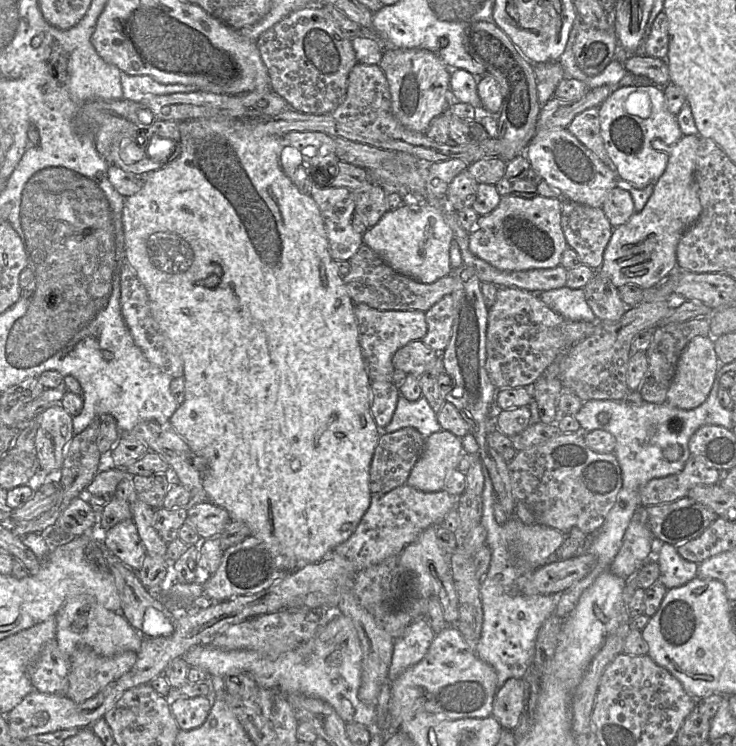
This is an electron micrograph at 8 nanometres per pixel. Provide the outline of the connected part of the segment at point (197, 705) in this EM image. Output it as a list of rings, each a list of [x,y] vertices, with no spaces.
[[[172,696],[170,709],[180,730],[192,730],[200,727],[206,720],[212,707],[211,698]]]

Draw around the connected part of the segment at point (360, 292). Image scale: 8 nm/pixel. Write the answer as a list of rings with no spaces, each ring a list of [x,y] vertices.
[[[363,244],[350,259],[351,270],[343,277],[344,283],[354,304],[364,303],[377,310],[427,312],[445,295],[452,294],[455,279],[452,274],[444,276],[434,283],[426,284],[405,276],[394,270],[369,246]]]

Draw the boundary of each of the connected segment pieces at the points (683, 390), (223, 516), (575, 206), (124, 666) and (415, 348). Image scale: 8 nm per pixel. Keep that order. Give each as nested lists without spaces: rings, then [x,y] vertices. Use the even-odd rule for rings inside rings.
[[[696,336],[682,351],[674,377],[667,393],[667,402],[680,409],[693,409],[701,405],[708,397],[718,367],[718,358],[714,349],[714,338]]]
[[[209,500],[192,503],[186,520],[201,539],[217,538],[232,521],[229,513]]]
[[[562,198],[561,204],[561,226],[567,244],[577,254],[582,262],[598,270],[602,264],[604,251],[610,241],[613,232],[613,226],[600,207],[591,207],[582,203]]]
[[[90,646],[78,647],[69,657],[69,688],[66,696],[75,703],[82,703],[103,690],[111,682],[118,680],[129,672],[137,660],[137,653],[124,651],[114,656],[106,657],[97,654]]]
[[[416,340],[400,348],[393,355],[392,364],[396,373],[420,377],[438,357],[439,354],[422,340]]]

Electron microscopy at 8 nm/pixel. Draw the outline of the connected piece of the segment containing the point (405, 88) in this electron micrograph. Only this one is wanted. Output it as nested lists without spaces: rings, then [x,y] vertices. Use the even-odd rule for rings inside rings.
[[[395,47],[384,48],[379,67],[389,85],[393,115],[407,129],[425,133],[433,118],[443,114],[447,107],[451,69],[429,50]]]

